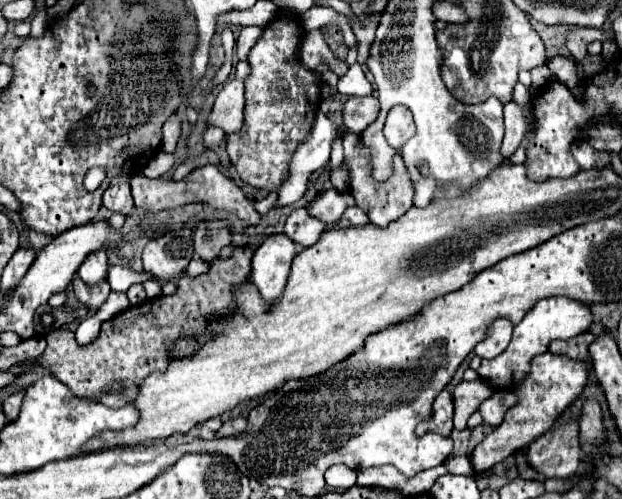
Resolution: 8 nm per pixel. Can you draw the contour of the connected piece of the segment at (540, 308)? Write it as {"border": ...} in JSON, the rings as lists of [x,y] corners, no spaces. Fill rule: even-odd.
{"border":[[[545,298],[537,302],[519,324],[515,324],[513,338],[505,348],[505,352],[501,352],[497,358],[483,360],[477,372],[493,390],[511,390],[517,386],[513,382],[521,382],[527,376],[531,358],[535,354],[547,352],[547,346],[551,340],[569,340],[589,330],[589,326],[591,326],[591,312],[587,304],[567,300],[567,298]]]}

